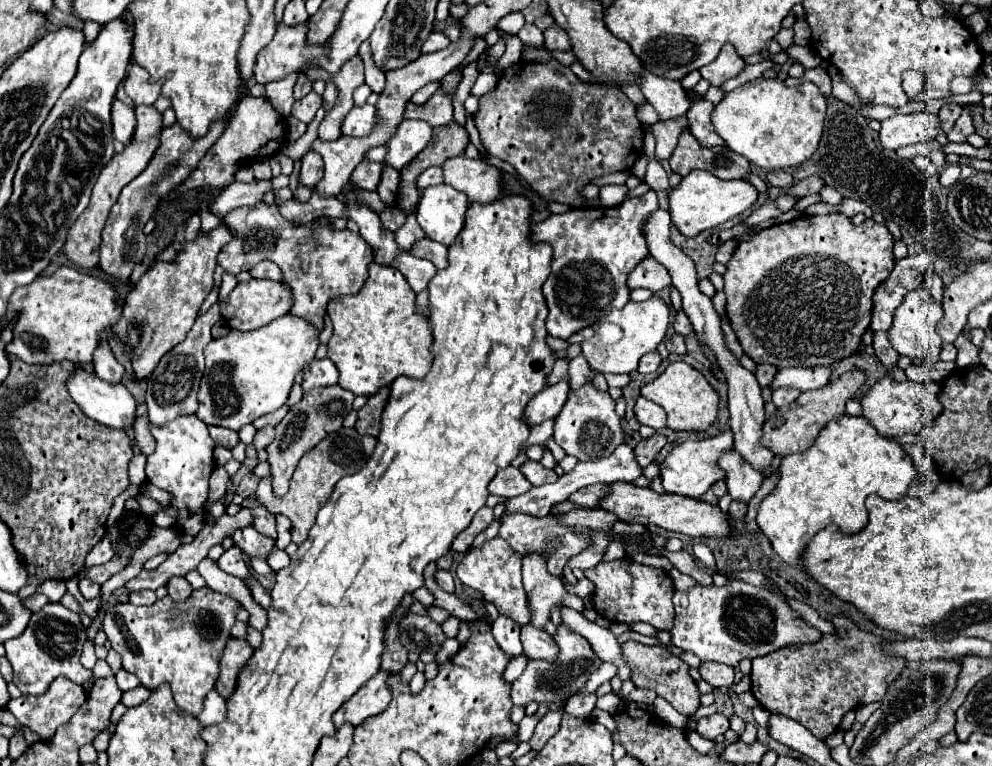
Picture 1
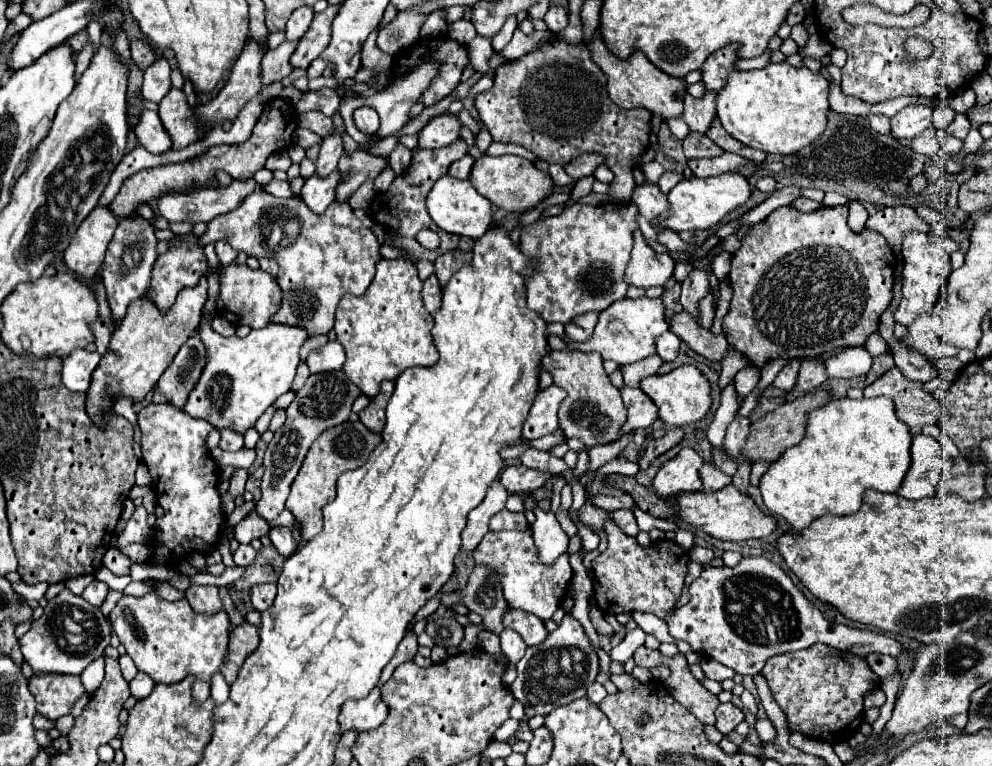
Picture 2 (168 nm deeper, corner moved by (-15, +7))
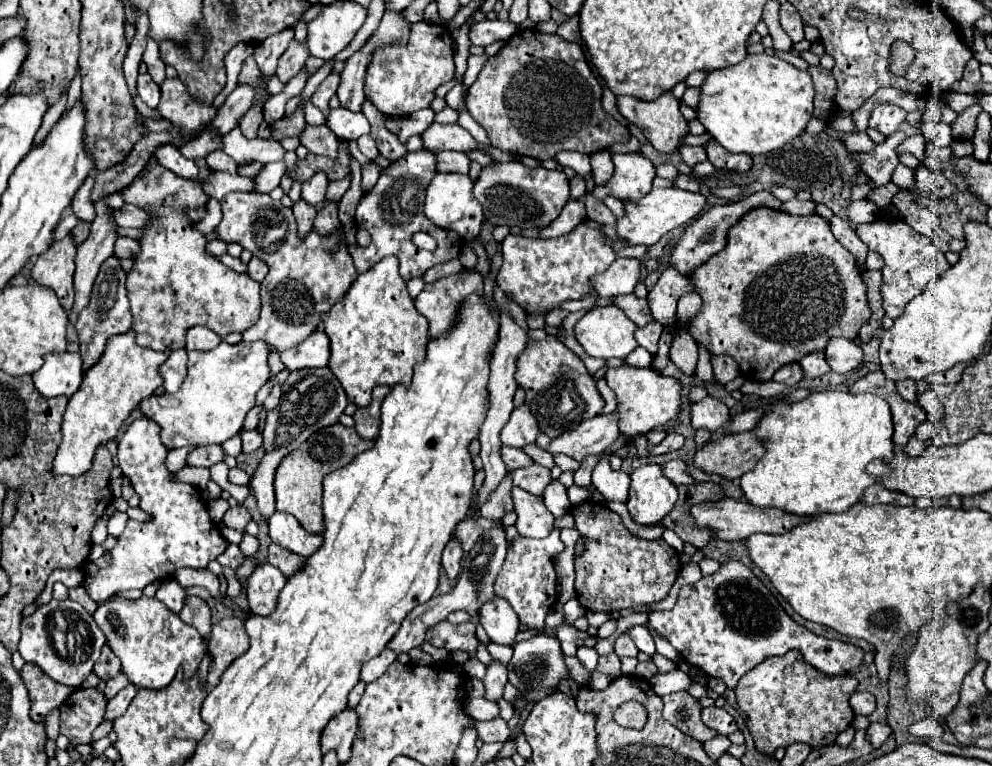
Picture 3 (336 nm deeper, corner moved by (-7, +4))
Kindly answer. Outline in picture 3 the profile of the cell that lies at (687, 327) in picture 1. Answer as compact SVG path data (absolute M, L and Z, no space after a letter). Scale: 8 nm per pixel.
M755 192L751 196L745 196L733 204L717 204L711 210L703 212L697 220L693 220L691 224L687 224L683 228L681 238L673 244L671 252L669 252L669 266L677 268L681 274L689 274L693 270L693 266L703 264L707 258L711 258L711 254L717 254L723 246L725 246L725 234L729 230L729 226L733 226L743 214L747 214L747 210L759 208L759 206L767 206L767 208L779 208L781 202L775 200L769 192Z

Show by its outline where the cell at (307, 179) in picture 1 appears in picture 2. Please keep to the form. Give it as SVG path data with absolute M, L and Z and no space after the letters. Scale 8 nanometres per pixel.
M335 169L331 175L327 177L319 177L319 175L313 175L305 181L303 189L301 189L301 199L307 203L307 207L311 211L317 211L317 213L323 213L327 209L327 205L331 201L335 201L335 191L337 191L337 185L341 183L341 173L339 169Z

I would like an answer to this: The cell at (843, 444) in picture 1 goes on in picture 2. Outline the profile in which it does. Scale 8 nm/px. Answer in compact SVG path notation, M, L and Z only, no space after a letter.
M833 399L821 409L809 413L807 433L803 441L791 449L787 449L761 477L759 489L767 509L783 517L789 525L789 533L799 535L807 529L815 519L823 515L849 515L861 509L863 495L869 487L885 493L895 493L907 471L911 469L911 441L913 435L909 427L895 417L895 407L891 399Z

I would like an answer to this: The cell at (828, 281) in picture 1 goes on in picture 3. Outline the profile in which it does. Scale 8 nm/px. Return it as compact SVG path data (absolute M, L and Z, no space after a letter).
M753 208L737 224L733 224L729 228L729 232L727 232L727 246L719 254L711 256L707 262L697 266L691 274L687 274L687 278L689 278L691 286L693 286L693 290L703 300L701 310L687 324L689 334L695 338L697 344L705 346L709 354L733 356L739 362L743 376L749 378L749 380L755 380L755 382L771 380L773 374L781 366L791 364L791 362L799 362L803 356L815 352L815 350L823 350L827 346L827 340L833 338L833 336L843 336L843 338L855 340L859 328L871 316L871 310L867 306L867 296L865 296L865 284L863 284L863 278L861 278L861 270L855 264L855 258L833 238L833 234L829 230L829 222L825 218L821 218L821 216L817 216L817 214L811 214L811 216L791 216L791 214L785 214L781 210L773 210L773 208Z

